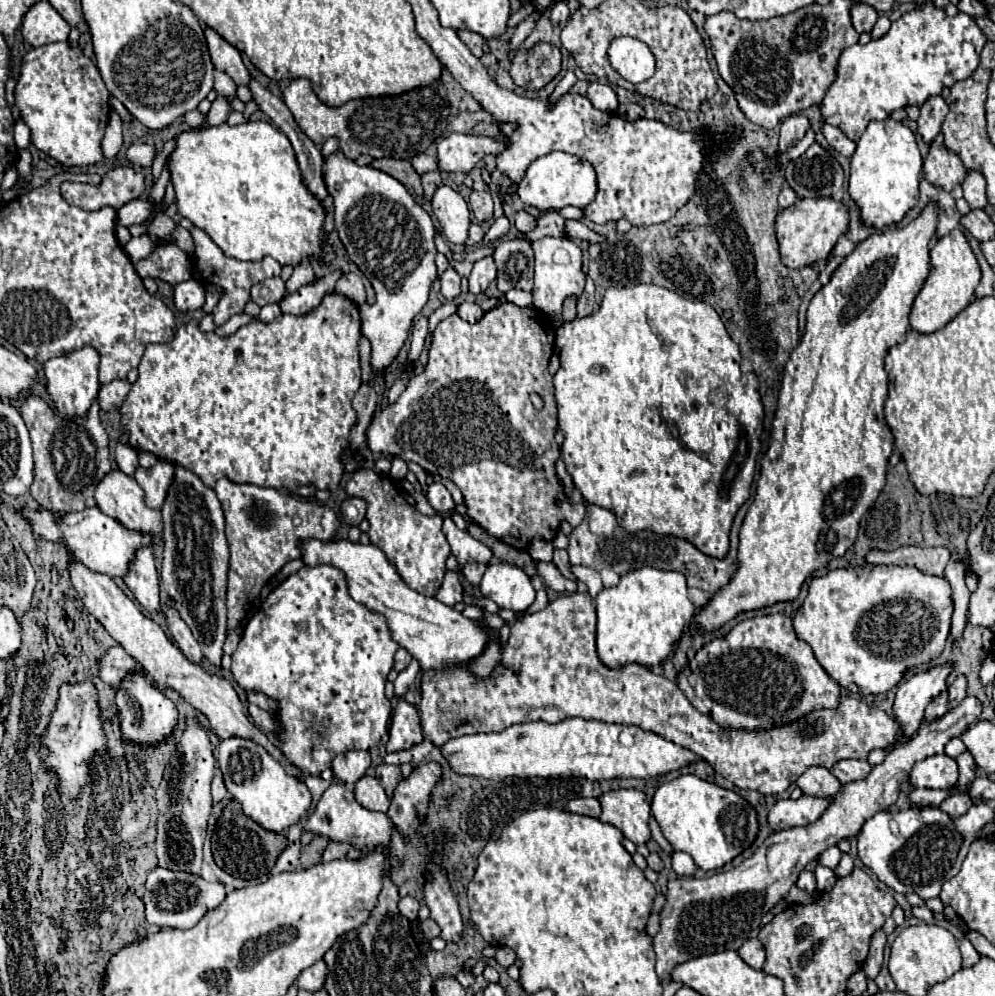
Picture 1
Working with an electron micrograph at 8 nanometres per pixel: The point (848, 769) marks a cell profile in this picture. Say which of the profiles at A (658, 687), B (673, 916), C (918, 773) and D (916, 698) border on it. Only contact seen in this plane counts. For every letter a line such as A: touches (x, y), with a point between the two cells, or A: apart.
A: touches (847, 758)
B: touches (858, 780)
C: apart
D: apart

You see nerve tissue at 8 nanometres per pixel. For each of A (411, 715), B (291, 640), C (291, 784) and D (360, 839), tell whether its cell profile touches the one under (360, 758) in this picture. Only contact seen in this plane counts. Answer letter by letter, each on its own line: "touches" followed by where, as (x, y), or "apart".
A: apart
B: touches (344, 752)
C: apart
D: touches (344, 783)

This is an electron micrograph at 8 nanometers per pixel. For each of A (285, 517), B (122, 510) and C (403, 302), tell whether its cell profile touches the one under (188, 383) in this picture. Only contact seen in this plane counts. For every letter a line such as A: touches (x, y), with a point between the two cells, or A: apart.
A: touches (249, 483)
B: apart
C: touches (359, 321)

